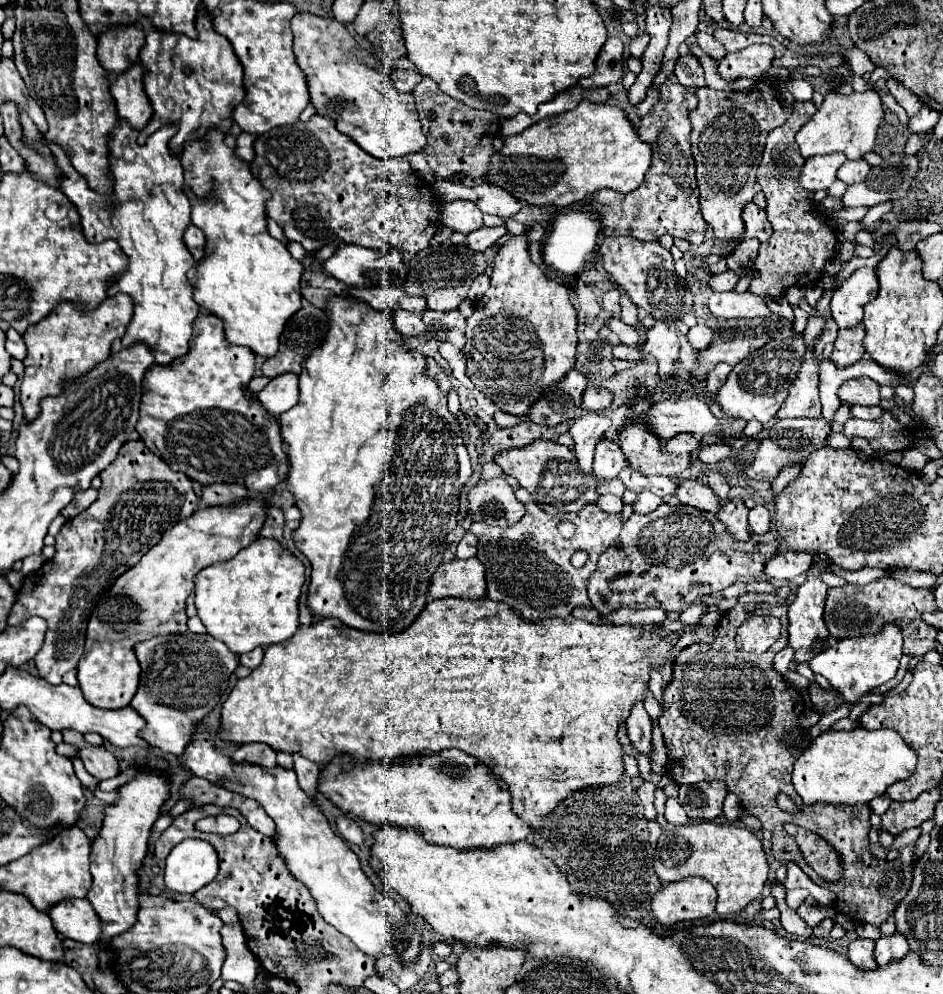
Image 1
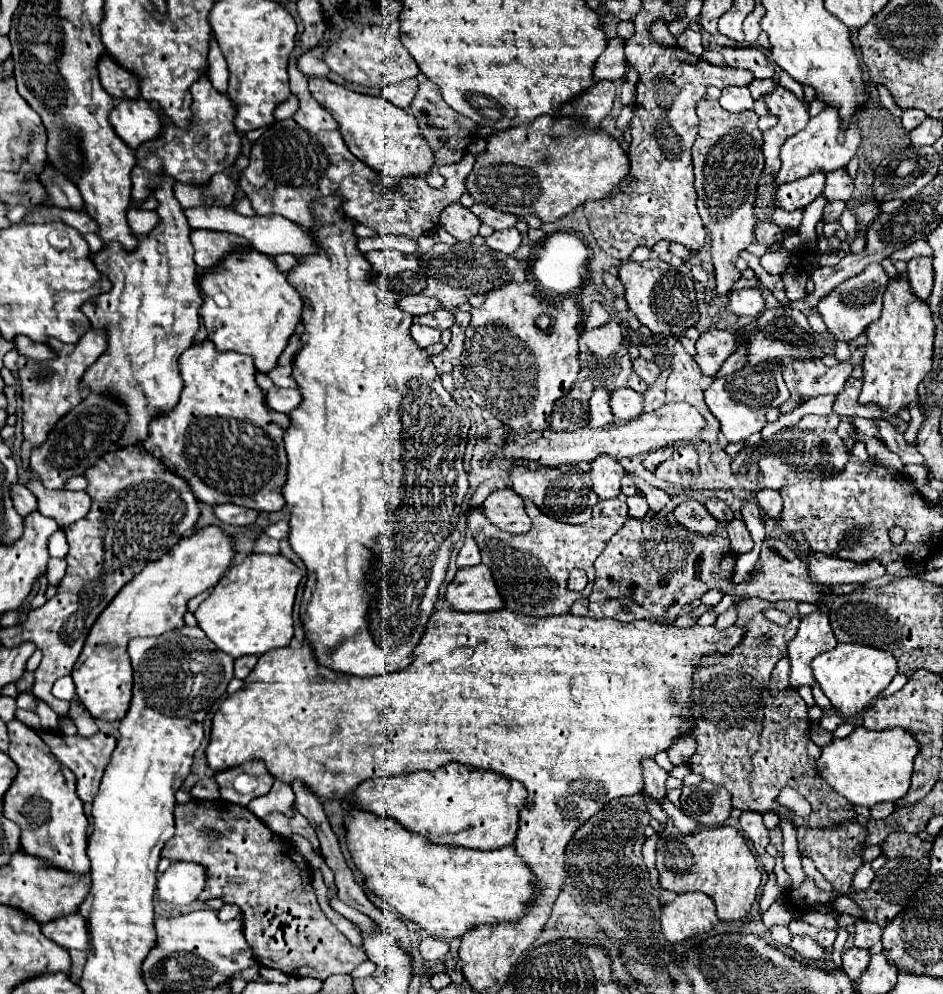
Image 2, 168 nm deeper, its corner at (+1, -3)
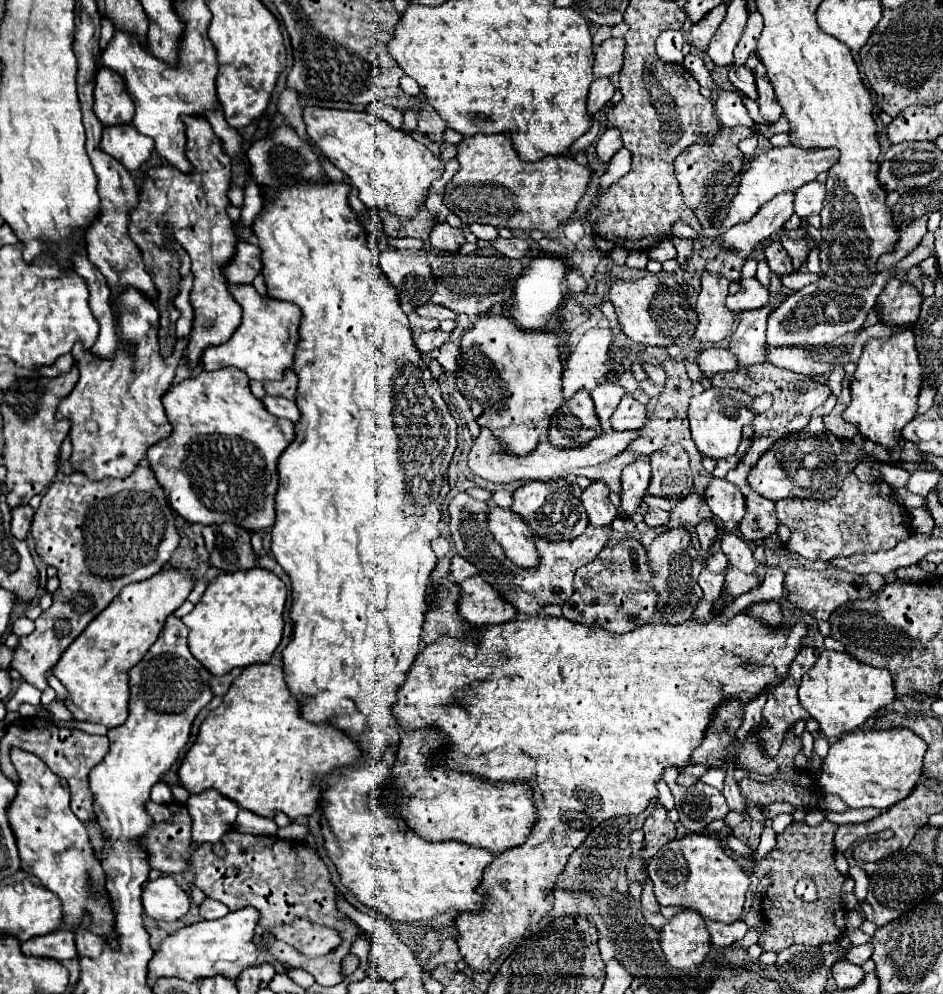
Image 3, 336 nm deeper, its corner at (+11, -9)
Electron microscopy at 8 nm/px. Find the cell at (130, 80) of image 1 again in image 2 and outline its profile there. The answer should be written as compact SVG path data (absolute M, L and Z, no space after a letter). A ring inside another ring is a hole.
M118 100L110 112L110 124L116 134L136 150L142 142L152 140L160 134L160 116L152 110L148 100Z

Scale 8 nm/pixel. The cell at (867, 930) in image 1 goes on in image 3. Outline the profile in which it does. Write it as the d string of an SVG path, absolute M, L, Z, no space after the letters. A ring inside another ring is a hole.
M862 944L862 946L852 946L846 954L846 960L862 966L870 956L872 956L872 944Z

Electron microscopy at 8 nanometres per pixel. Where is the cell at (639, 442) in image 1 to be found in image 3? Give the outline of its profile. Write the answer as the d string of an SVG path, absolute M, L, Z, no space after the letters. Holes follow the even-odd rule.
M670 444L654 452L650 456L650 466L650 496L680 500L692 492L692 472L688 464L688 454L680 444Z

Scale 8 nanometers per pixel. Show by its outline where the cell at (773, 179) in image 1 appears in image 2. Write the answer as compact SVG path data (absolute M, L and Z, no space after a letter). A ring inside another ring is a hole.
M776 88L768 100L768 108L770 114L778 116L780 122L764 132L764 176L768 180L774 180L774 176L778 174L778 164L780 164L780 146L784 144L784 140L796 132L800 132L808 120L808 108L790 92L784 88Z

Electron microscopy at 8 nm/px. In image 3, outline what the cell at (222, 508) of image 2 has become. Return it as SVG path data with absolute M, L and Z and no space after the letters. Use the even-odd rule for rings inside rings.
M236 524L204 526L202 530L210 566L222 572L250 570L256 566L256 552L250 544L250 534Z

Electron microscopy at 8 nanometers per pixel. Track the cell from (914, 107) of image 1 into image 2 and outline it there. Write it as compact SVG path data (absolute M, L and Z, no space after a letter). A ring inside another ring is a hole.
M906 108L906 110L902 110L902 126L904 126L906 130L916 128L924 118L926 118L926 114L924 114L922 110L916 110L916 108Z

